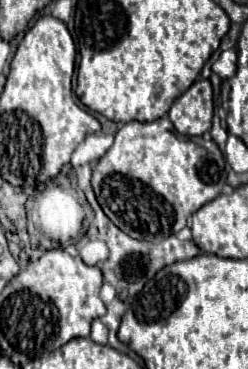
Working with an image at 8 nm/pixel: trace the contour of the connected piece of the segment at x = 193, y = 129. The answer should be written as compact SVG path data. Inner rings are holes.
M196 80L178 100L174 100L168 116L180 134L202 136L212 126L212 110L210 80Z

